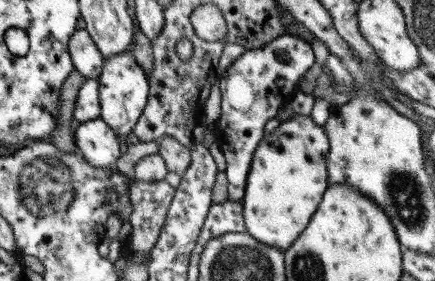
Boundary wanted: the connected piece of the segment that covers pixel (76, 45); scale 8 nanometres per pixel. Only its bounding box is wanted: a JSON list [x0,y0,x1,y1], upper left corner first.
[67,29,104,79]

